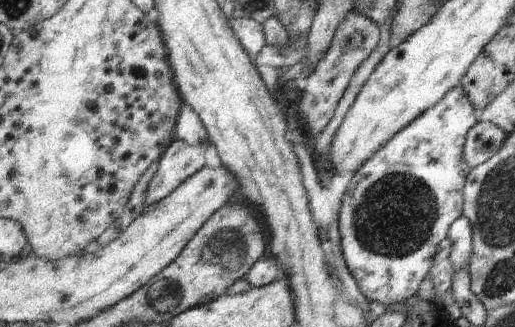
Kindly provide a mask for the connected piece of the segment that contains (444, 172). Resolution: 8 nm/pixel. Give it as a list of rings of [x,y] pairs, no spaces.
[[[462,84],[452,88],[447,96],[440,103],[434,105],[420,115],[416,121],[413,121],[406,129],[396,133],[388,145],[384,145],[370,161],[354,174],[350,185],[348,185],[347,193],[342,199],[342,209],[340,209],[339,232],[343,243],[344,257],[352,275],[356,278],[359,285],[359,294],[363,295],[368,301],[376,301],[382,305],[394,305],[394,303],[405,303],[410,297],[414,297],[420,291],[420,283],[426,279],[426,275],[431,272],[435,263],[436,253],[438,253],[439,243],[449,237],[449,229],[457,219],[464,216],[464,189],[467,185],[467,177],[472,171],[471,165],[468,163],[464,155],[465,144],[467,143],[468,132],[478,123],[478,112],[475,105],[472,105],[470,98],[466,95]]]

